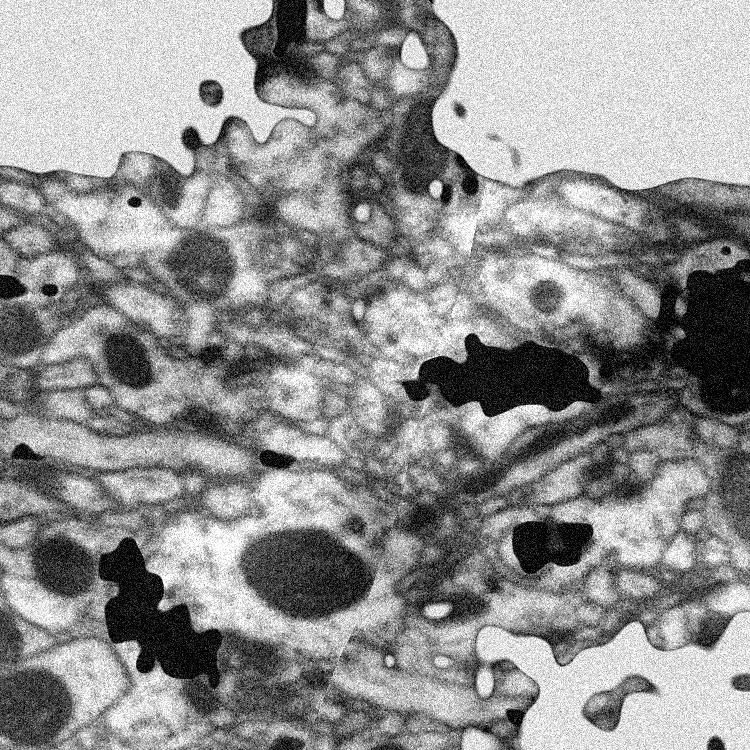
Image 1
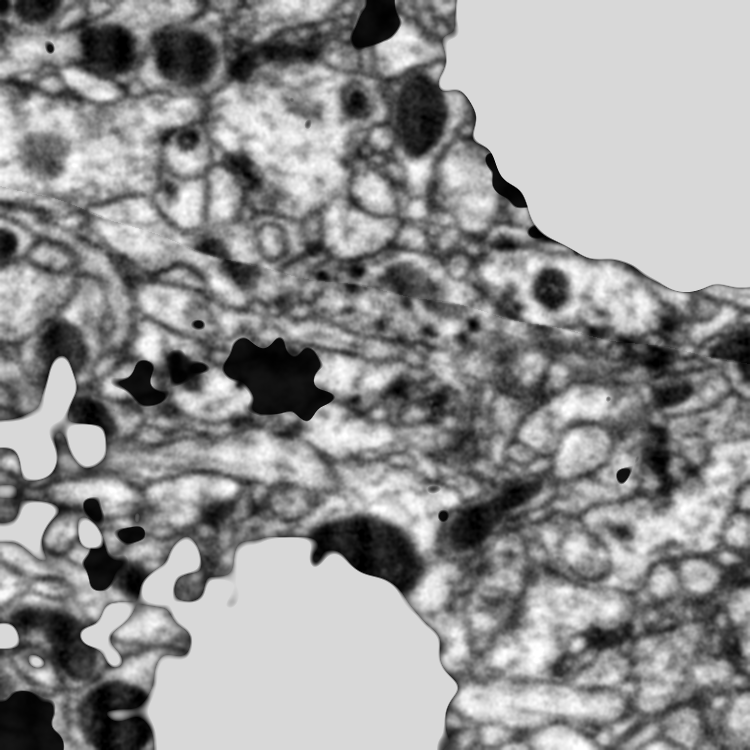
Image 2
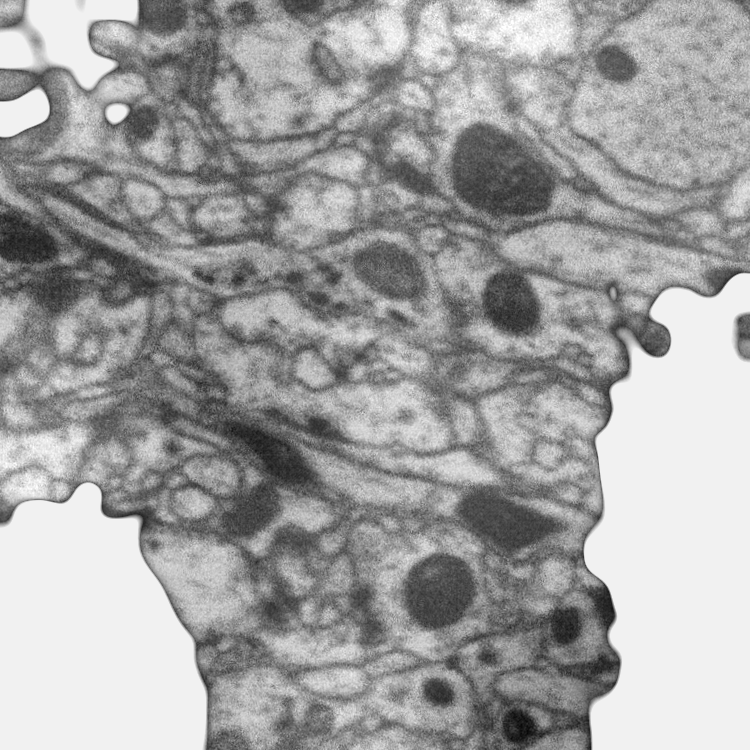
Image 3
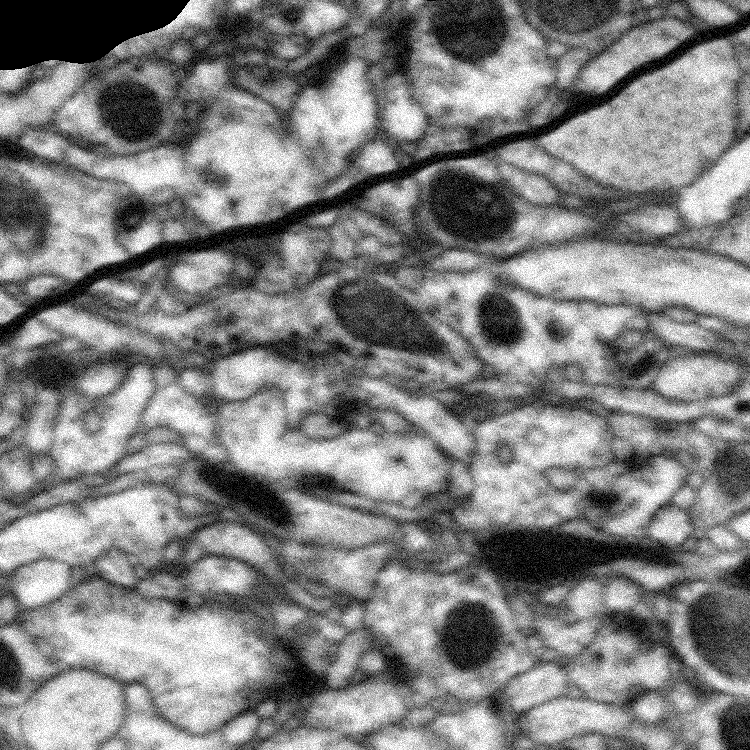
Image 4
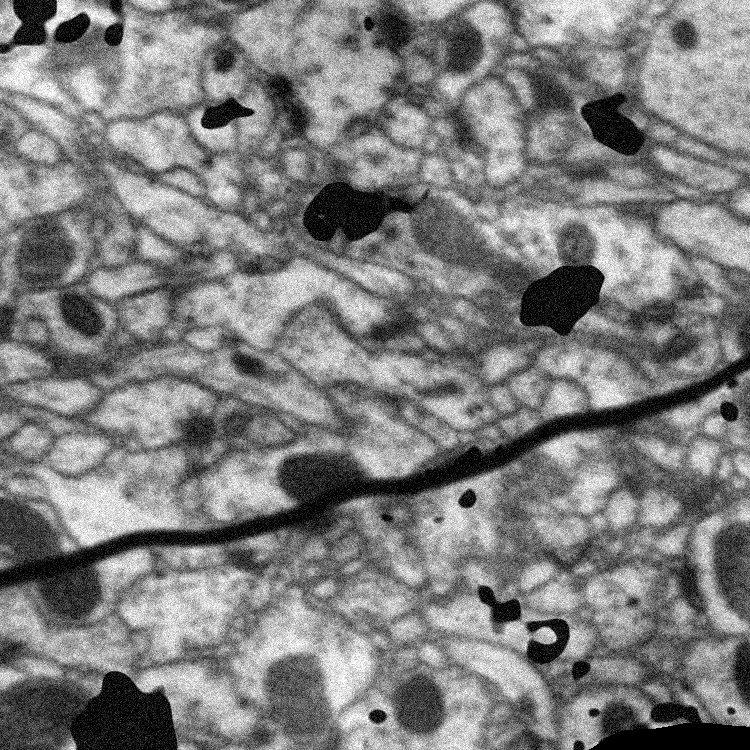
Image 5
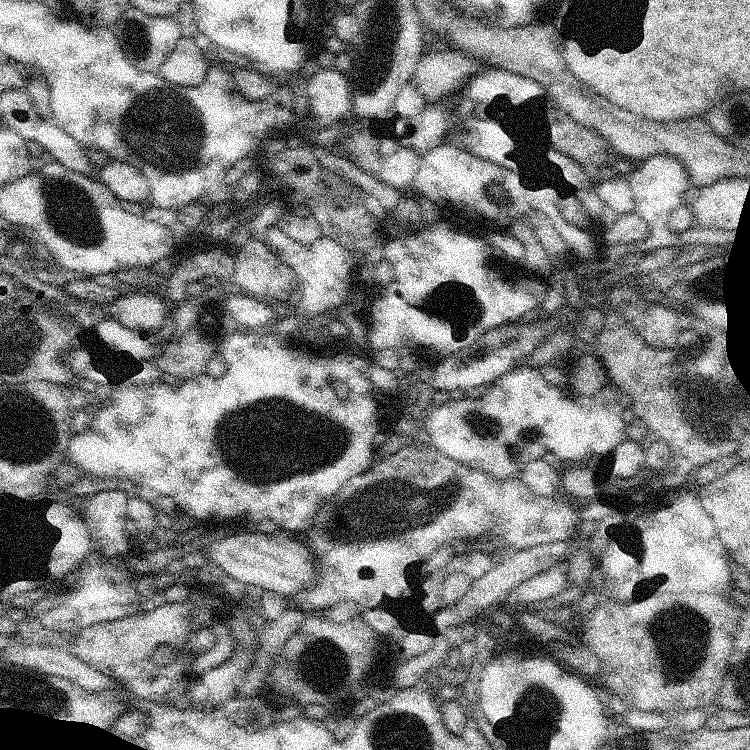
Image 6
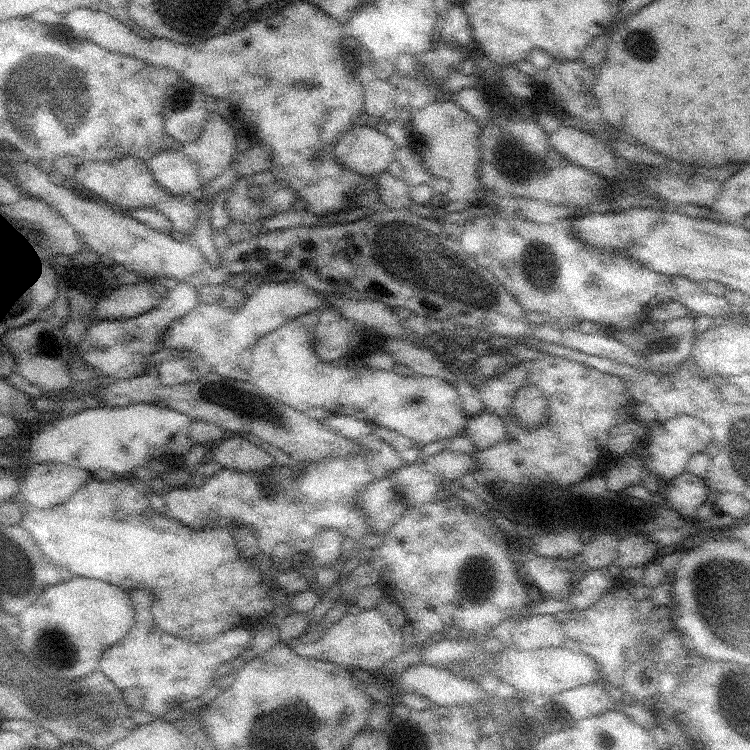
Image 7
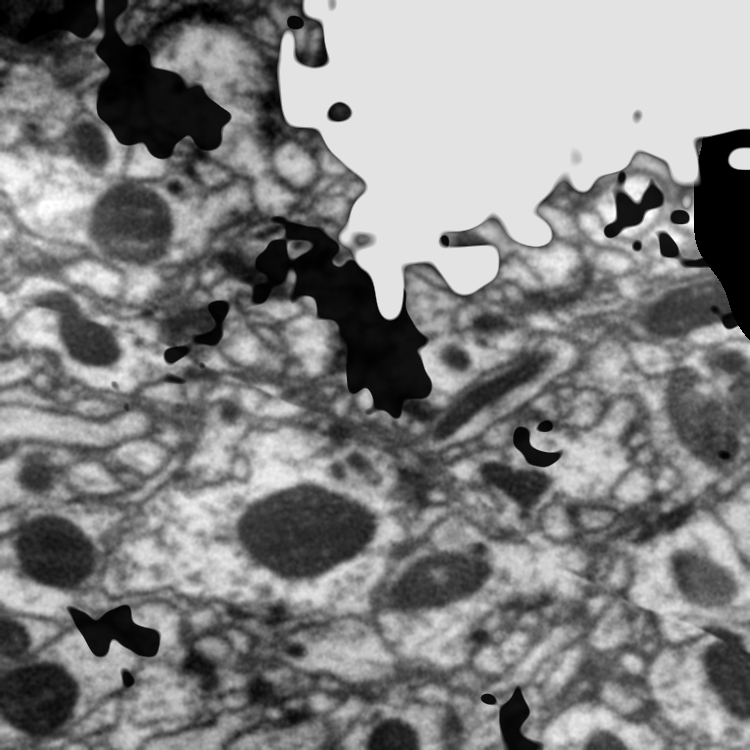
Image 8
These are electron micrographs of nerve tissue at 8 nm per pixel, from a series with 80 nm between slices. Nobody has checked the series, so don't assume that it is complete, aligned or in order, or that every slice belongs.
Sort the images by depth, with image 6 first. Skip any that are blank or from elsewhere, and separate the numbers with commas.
6, 8, 1, 2, 5, 7, 4, 3

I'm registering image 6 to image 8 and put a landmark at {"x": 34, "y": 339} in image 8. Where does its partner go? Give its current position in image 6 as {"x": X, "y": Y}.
{"x": 29, "y": 213}

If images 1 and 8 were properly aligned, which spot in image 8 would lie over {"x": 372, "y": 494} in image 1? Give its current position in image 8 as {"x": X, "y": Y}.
{"x": 354, "y": 443}

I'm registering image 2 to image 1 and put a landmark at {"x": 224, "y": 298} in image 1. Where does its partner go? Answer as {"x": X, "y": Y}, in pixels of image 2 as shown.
{"x": 264, "y": 296}

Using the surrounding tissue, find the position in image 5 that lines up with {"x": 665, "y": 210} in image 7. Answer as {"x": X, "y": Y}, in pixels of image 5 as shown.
{"x": 703, "y": 200}

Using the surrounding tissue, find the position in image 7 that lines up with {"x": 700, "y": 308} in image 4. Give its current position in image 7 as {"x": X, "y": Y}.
{"x": 742, "y": 285}

